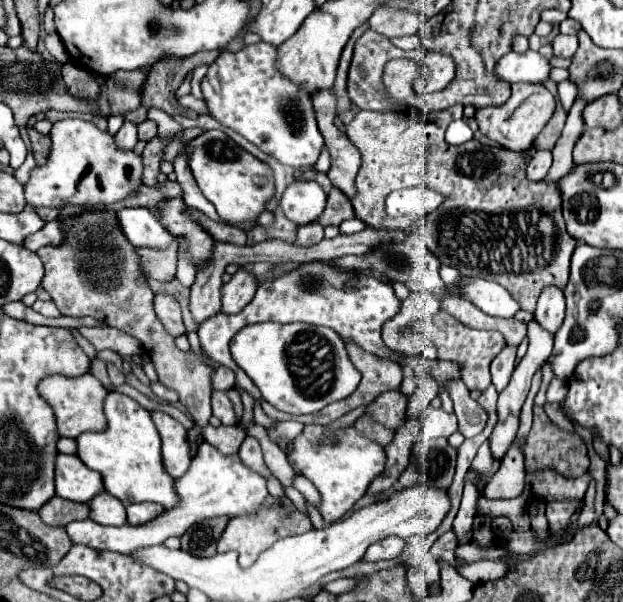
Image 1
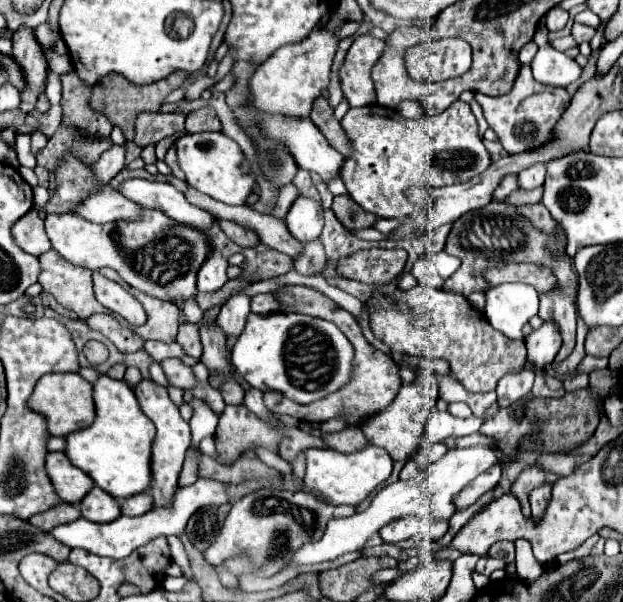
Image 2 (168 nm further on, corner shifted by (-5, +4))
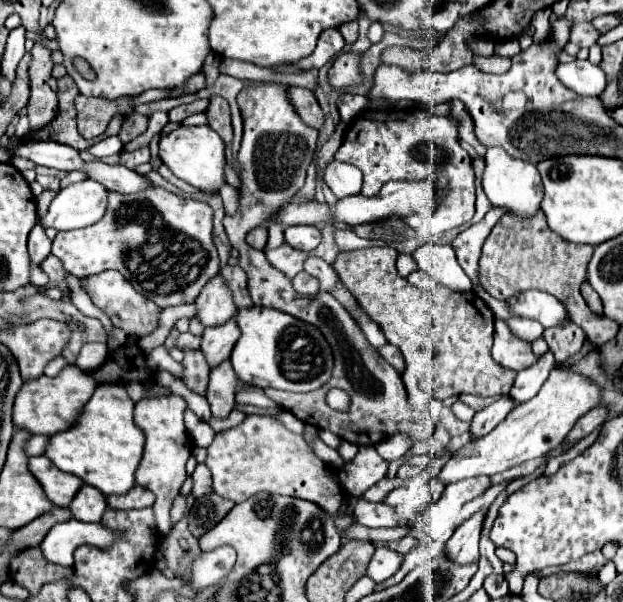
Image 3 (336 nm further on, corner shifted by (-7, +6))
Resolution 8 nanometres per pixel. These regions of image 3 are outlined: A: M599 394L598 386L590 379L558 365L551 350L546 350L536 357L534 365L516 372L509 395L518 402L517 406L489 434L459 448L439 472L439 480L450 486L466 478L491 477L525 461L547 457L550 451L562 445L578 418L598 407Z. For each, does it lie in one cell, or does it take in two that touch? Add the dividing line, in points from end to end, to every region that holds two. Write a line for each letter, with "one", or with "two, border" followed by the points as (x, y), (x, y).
A: two, border (556, 363), (538, 391), (525, 401), (518, 403)

